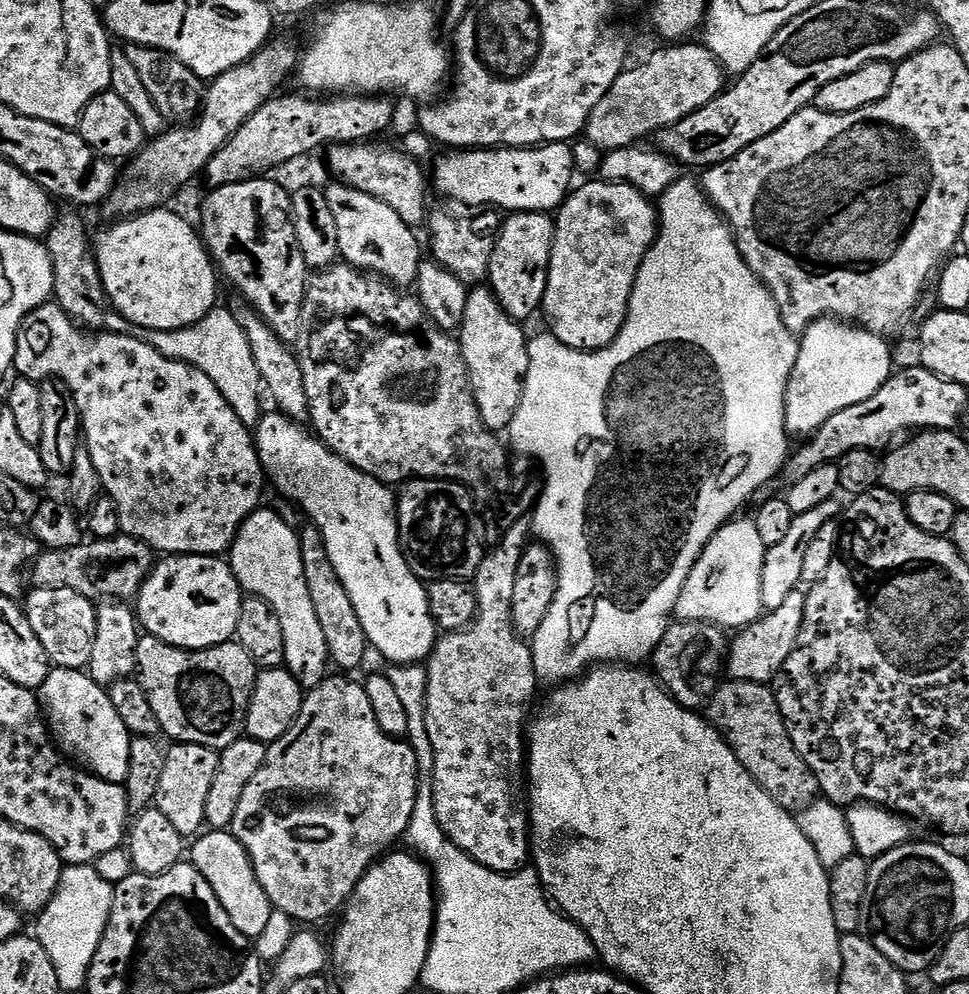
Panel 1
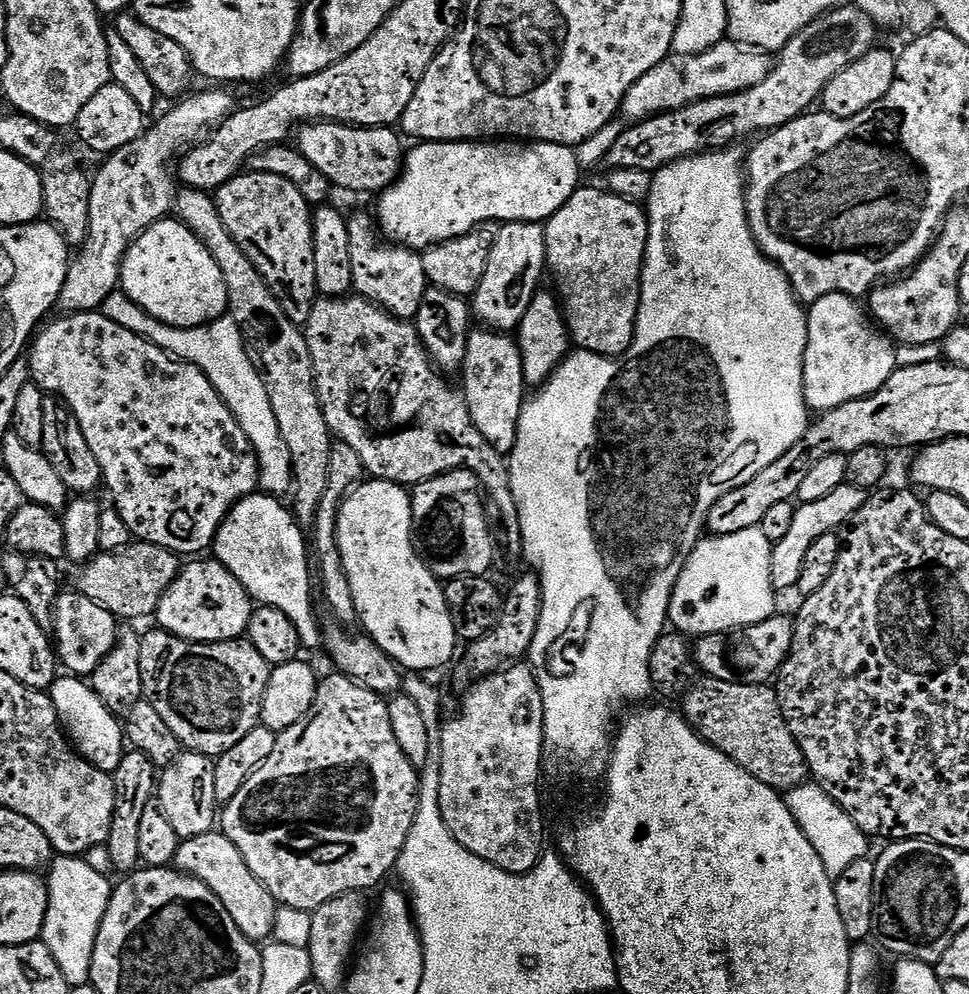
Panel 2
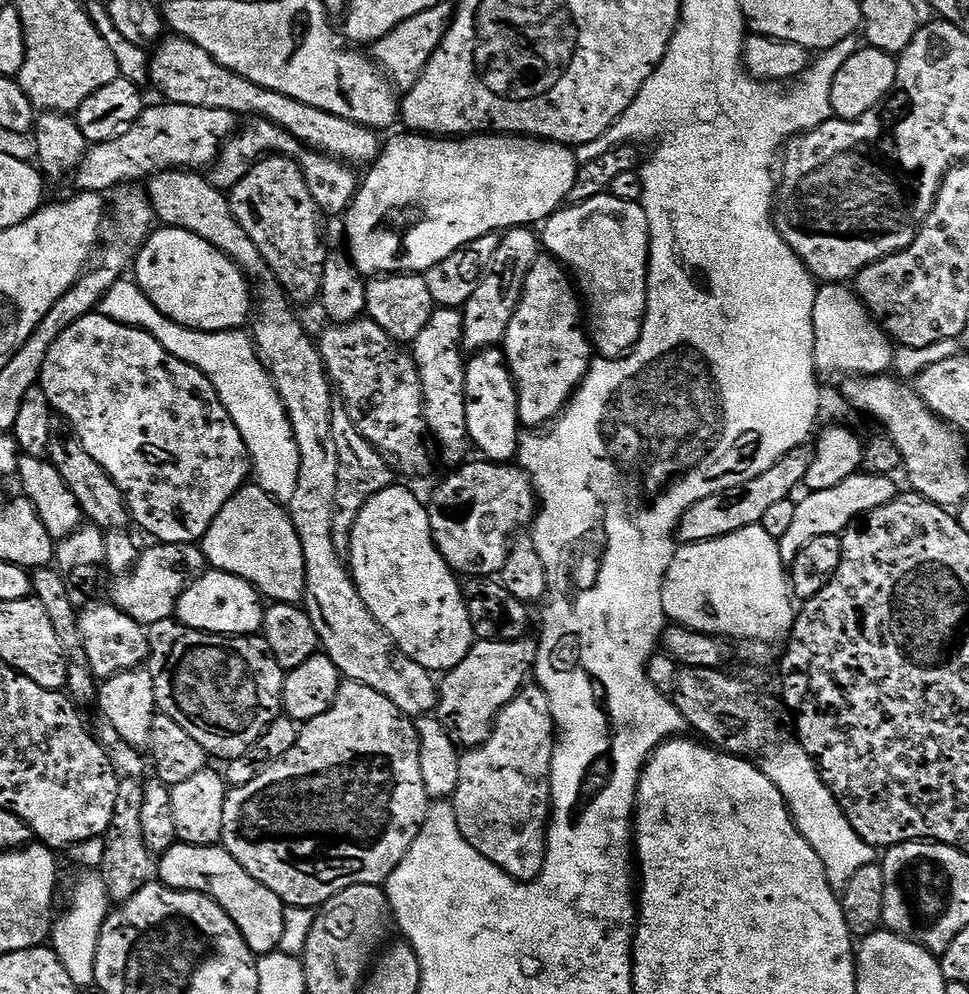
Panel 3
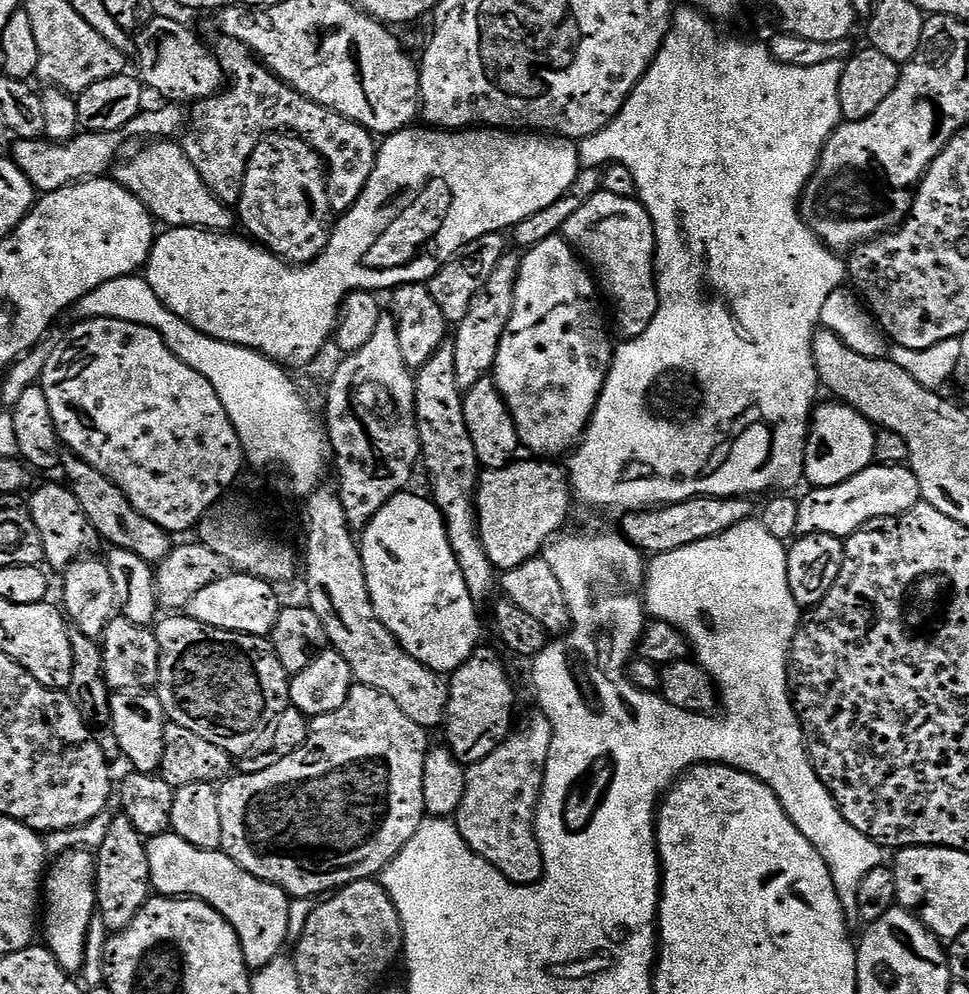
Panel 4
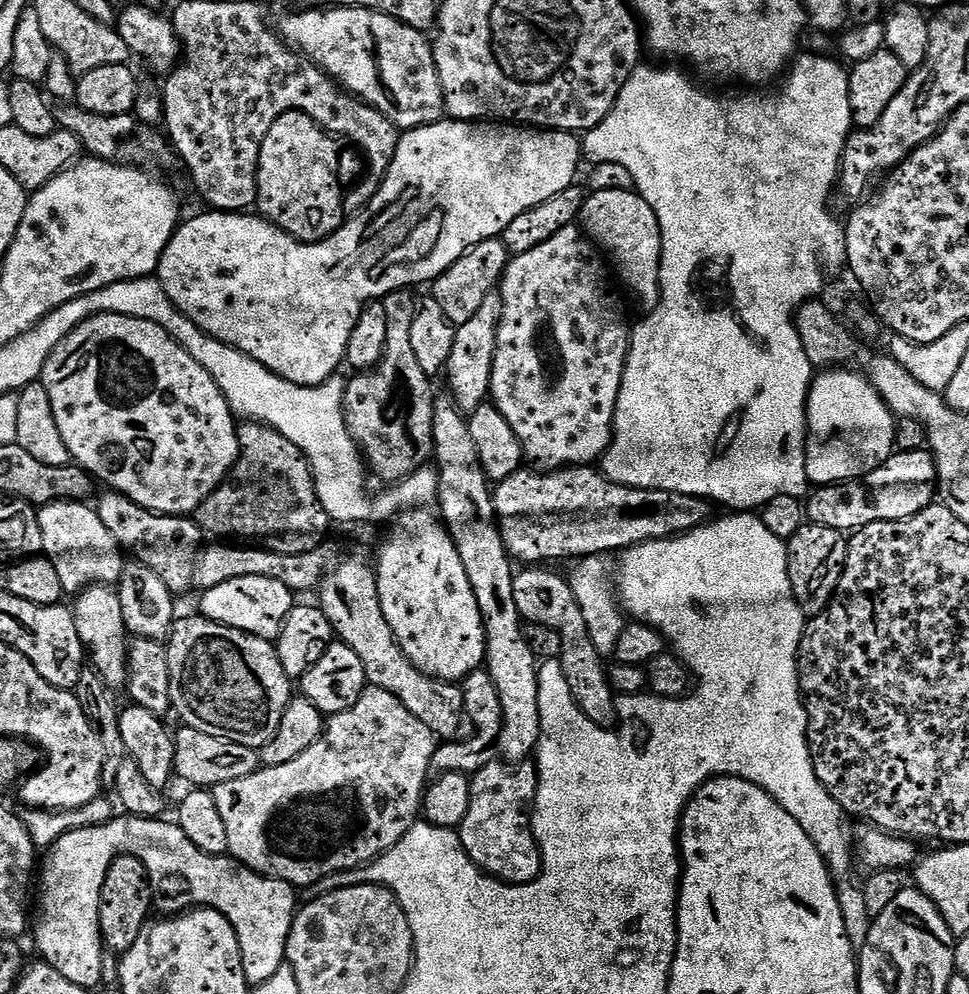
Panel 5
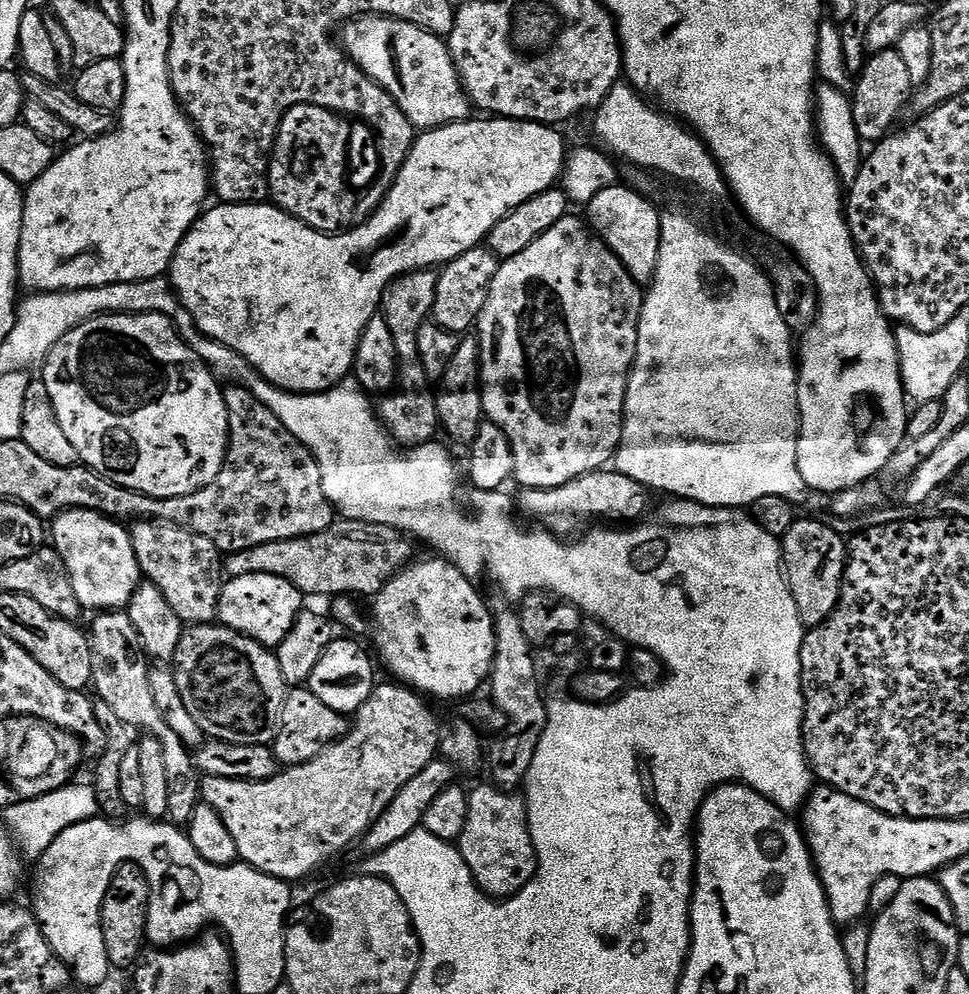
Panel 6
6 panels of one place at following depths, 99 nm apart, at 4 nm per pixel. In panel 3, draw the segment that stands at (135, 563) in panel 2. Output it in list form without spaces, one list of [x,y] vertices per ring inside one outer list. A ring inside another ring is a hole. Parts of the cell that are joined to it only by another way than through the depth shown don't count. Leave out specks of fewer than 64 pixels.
[[[159,542],[151,546],[153,548],[145,547],[141,551],[135,566],[129,572],[115,577],[110,584],[111,603],[145,626],[173,619],[180,595],[193,580],[204,575],[206,571],[203,547],[196,544],[161,544]]]

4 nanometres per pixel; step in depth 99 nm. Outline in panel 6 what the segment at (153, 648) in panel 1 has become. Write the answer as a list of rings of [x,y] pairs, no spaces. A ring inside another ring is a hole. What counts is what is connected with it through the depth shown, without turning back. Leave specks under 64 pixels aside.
[[[215,623],[197,624],[185,631],[174,657],[178,694],[186,702],[186,710],[198,722],[205,737],[222,744],[271,745],[280,729],[280,715],[290,688],[282,678],[275,651],[264,647],[249,636]]]

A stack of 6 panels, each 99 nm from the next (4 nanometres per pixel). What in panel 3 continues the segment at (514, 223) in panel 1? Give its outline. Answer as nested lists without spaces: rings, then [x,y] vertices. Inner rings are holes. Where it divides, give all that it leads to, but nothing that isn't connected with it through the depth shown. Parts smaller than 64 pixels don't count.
[[[521,226],[507,229],[500,236],[500,245],[489,264],[478,290],[474,290],[474,298],[463,306],[464,342],[463,347],[469,353],[482,352],[486,348],[503,345],[506,330],[514,318],[524,293],[524,283],[536,260],[541,259],[542,244],[531,227]]]

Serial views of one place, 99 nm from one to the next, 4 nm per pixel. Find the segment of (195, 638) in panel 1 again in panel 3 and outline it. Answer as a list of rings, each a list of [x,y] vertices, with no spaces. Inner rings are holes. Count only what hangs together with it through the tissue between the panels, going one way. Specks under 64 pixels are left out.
[[[219,570],[205,571],[180,595],[175,619],[188,628],[215,636],[251,636],[264,627],[265,601],[242,578]]]

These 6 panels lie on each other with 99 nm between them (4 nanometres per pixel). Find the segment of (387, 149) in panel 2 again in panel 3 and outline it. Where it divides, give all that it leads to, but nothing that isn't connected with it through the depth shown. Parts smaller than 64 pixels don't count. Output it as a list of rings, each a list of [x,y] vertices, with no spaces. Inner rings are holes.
[[[172,34],[165,37],[155,47],[153,54],[148,60],[149,81],[160,90],[163,95],[161,97],[167,103],[230,110],[237,116],[250,112],[252,116],[278,125],[307,147],[341,159],[352,166],[371,165],[380,154],[382,142],[378,140],[379,135],[373,129],[307,106],[296,99],[290,99],[289,96],[268,91],[240,75],[234,75],[232,71],[214,62],[201,47],[180,36]]]

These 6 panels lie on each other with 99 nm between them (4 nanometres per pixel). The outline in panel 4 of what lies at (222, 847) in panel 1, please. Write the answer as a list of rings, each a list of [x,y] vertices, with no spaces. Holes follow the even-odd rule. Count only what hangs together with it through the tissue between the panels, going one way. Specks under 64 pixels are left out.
[[[171,830],[151,837],[147,846],[153,889],[161,896],[195,898],[217,908],[238,934],[249,969],[260,969],[285,951],[284,944],[289,943],[287,892],[245,872],[224,851],[199,848]]]

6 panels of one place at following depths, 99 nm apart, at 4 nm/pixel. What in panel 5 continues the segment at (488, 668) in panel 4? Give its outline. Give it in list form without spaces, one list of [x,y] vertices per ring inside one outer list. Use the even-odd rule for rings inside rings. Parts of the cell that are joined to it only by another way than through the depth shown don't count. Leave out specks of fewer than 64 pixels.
[[[487,670],[474,671],[464,677],[462,687],[464,689],[464,716],[476,723],[476,733],[469,740],[461,739],[459,742],[441,743],[433,751],[431,771],[436,774],[445,772],[475,774],[481,772],[487,764],[497,763],[500,754],[500,735],[504,719],[502,706],[498,702],[498,690],[494,690],[494,682],[490,674]]]

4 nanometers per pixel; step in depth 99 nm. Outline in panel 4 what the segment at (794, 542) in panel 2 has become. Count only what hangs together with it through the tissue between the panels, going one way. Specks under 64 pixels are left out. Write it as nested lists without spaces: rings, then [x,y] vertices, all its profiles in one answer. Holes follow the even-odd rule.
[[[873,463],[872,467],[854,474],[846,482],[829,488],[812,488],[798,500],[798,533],[830,534],[847,538],[859,532],[872,520],[882,520],[885,516],[900,516],[909,512],[915,504],[921,503],[918,478],[911,467],[899,464]]]

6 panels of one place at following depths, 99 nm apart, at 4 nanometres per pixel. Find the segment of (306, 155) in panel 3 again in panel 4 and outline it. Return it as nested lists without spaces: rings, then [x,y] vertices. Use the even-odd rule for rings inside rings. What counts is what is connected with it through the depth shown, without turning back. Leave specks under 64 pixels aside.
[[[221,35],[219,39],[220,41],[217,42],[216,46],[214,45],[214,53],[223,75],[230,83],[223,90],[217,92],[215,96],[197,100],[191,105],[190,128],[192,124],[192,133],[188,137],[185,135],[182,140],[184,151],[194,162],[198,174],[202,174],[202,182],[206,182],[208,189],[218,197],[221,204],[239,205],[242,182],[246,178],[250,154],[254,154],[258,142],[267,135],[277,132],[291,132],[306,138],[308,144],[323,157],[328,177],[328,197],[333,213],[343,214],[352,209],[354,202],[362,194],[366,182],[370,182],[370,174],[374,174],[378,151],[377,137],[367,128],[363,128],[361,124],[356,124],[352,119],[339,115],[331,108],[323,107],[290,87],[261,63],[242,42],[226,35]]]

